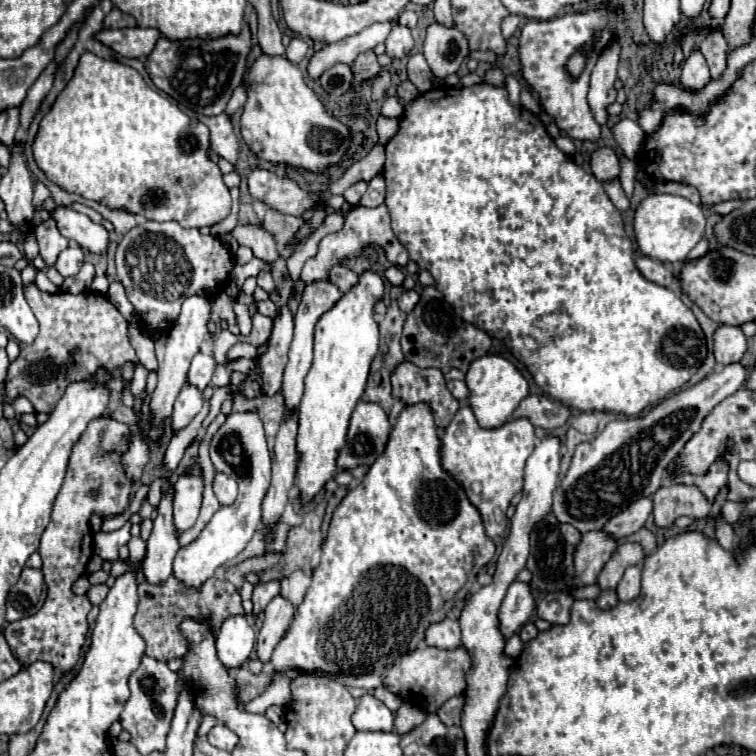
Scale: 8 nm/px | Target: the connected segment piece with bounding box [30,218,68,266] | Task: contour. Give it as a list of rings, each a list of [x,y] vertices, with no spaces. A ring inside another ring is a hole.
[[[48,218],[36,226],[30,224],[30,232],[34,232],[40,244],[40,256],[46,262],[46,266],[54,266],[58,254],[68,246],[68,240],[56,228],[56,220]]]

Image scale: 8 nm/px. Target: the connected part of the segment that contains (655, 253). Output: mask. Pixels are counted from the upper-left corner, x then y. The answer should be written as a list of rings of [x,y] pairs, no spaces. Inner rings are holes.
[[[670,194],[648,196],[646,200],[640,202],[634,216],[634,232],[636,232],[640,252],[660,262],[666,262],[666,260],[684,262],[690,250],[702,238],[704,226],[706,226],[706,216],[702,212],[702,206],[692,204],[682,196],[670,196]]]

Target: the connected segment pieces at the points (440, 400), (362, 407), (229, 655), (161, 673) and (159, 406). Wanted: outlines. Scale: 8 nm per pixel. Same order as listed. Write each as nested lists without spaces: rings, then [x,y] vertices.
[[[408,360],[400,362],[396,366],[396,370],[392,372],[392,396],[396,400],[400,400],[404,406],[412,406],[412,404],[420,404],[420,402],[428,404],[434,412],[434,420],[436,420],[438,428],[446,428],[450,424],[450,420],[454,418],[456,410],[460,408],[458,400],[446,388],[444,374],[438,368],[418,368]]]
[[[358,402],[352,412],[346,444],[338,452],[338,470],[354,470],[358,464],[374,464],[374,460],[384,452],[390,432],[390,422],[386,412],[372,402]]]
[[[230,616],[216,636],[216,650],[220,662],[234,670],[240,668],[252,654],[256,642],[256,632],[244,616]]]
[[[144,656],[138,670],[132,672],[128,678],[130,686],[130,698],[124,704],[124,710],[120,714],[120,724],[126,732],[130,732],[130,742],[138,748],[140,754],[150,754],[154,750],[164,752],[166,750],[166,736],[170,730],[170,722],[174,716],[176,700],[178,700],[178,674],[172,672],[166,662],[158,662],[150,656]]]
[[[194,294],[188,296],[182,304],[182,312],[178,316],[178,320],[172,324],[172,328],[164,334],[164,338],[156,340],[156,358],[160,364],[158,370],[158,386],[152,392],[152,400],[150,400],[150,410],[154,414],[154,428],[150,430],[152,438],[158,438],[162,428],[164,428],[164,420],[172,414],[172,404],[176,400],[176,396],[180,394],[182,386],[186,384],[186,374],[188,374],[188,364],[192,360],[194,354],[198,354],[200,344],[206,340],[208,334],[208,322],[212,318],[212,308],[210,308],[210,296],[208,294]]]

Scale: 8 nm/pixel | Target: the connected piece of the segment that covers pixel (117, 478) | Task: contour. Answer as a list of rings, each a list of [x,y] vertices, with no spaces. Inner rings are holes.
[[[104,416],[104,420],[94,420],[92,424],[88,424],[88,432],[84,432],[80,444],[76,444],[76,448],[72,450],[68,476],[64,478],[64,484],[56,496],[50,524],[44,530],[38,548],[44,564],[42,572],[48,586],[48,598],[36,614],[8,624],[8,634],[4,628],[4,638],[14,658],[22,666],[30,666],[40,660],[52,664],[54,670],[64,676],[76,666],[80,658],[80,650],[88,634],[86,616],[92,604],[88,596],[76,596],[72,592],[72,584],[84,574],[86,564],[92,556],[92,548],[88,544],[90,516],[122,514],[128,508],[130,480],[124,476],[124,472],[120,472],[120,454],[124,452],[126,434],[126,424]]]

